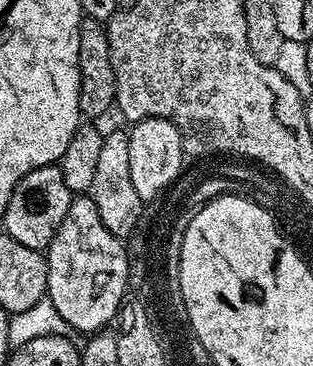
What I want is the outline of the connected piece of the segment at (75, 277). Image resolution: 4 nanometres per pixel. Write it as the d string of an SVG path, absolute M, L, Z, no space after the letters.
M91 196L73 197L66 217L46 251L48 293L46 297L58 308L58 316L72 332L91 336L105 329L108 321L120 313L128 287L128 252L125 243L102 224Z

